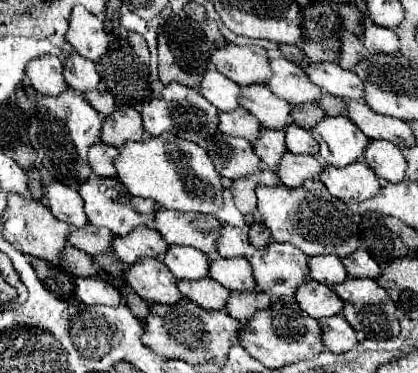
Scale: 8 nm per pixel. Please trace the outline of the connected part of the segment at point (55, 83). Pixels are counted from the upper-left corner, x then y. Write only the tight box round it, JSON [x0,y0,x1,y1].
[25,55,67,95]

